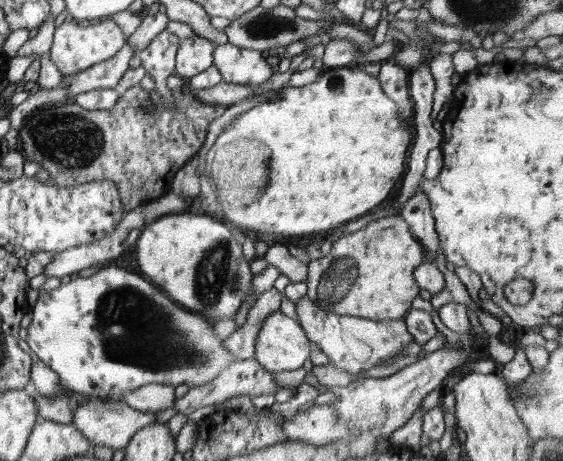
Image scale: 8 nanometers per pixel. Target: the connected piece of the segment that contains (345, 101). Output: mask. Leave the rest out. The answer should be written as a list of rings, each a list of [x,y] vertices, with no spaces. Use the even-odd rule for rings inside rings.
[[[359,67],[328,68],[317,81],[305,86],[282,87],[272,99],[254,106],[248,111],[236,116],[229,125],[219,134],[211,149],[207,152],[206,165],[203,171],[216,188],[219,210],[231,224],[235,224],[238,233],[247,230],[254,230],[259,237],[263,234],[273,234],[273,236],[311,236],[321,230],[333,231],[333,226],[349,222],[371,208],[379,206],[383,200],[389,196],[393,186],[401,180],[405,166],[405,156],[409,146],[413,145],[411,140],[411,126],[405,117],[398,113],[398,106],[386,95],[381,86],[380,80],[366,73]]]

